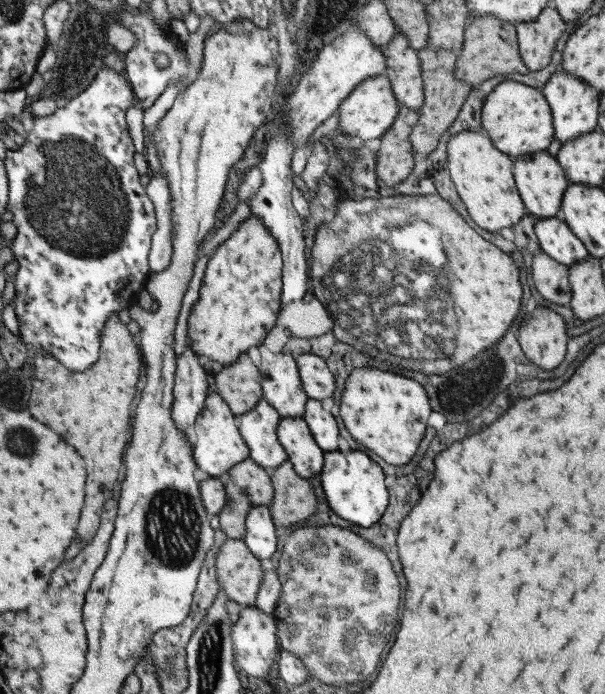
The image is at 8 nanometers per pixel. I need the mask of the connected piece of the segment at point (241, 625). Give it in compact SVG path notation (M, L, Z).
M256 606L244 607L244 610L240 612L240 618L232 626L231 634L236 664L250 676L264 678L270 672L272 664L276 662L281 651L277 636L277 626L274 625L272 615L262 612Z

